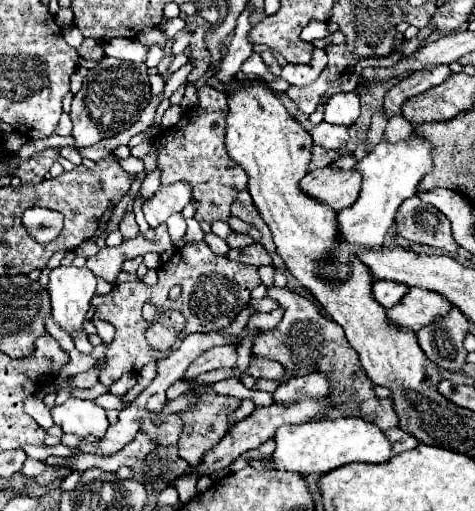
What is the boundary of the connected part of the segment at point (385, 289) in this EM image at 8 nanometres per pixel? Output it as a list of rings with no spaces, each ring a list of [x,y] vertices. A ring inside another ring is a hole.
[[[390,280],[372,282],[372,296],[384,308],[392,308],[392,304],[396,304],[396,300],[400,300],[400,296],[404,296],[406,292],[408,292],[408,286],[404,286],[404,284],[396,284]]]

